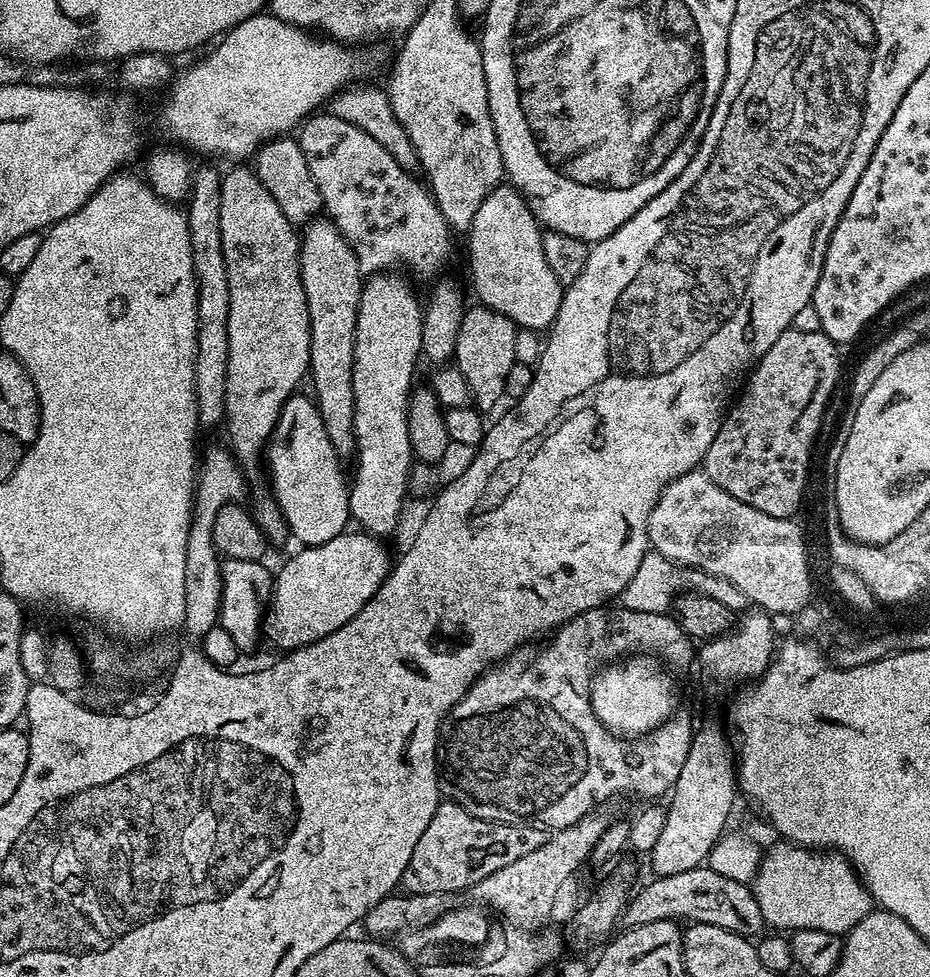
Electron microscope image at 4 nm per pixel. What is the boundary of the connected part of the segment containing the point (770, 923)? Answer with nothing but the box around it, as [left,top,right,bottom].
[750,842,874,937]

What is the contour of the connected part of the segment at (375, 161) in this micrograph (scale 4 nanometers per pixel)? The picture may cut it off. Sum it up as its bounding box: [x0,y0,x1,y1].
[299,114,454,276]

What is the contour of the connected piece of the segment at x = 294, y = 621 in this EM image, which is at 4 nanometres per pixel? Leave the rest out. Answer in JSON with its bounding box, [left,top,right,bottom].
[262,530,390,650]

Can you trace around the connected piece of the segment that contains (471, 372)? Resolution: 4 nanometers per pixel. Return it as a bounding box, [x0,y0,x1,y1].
[454,306,518,414]

